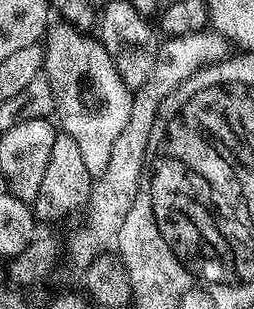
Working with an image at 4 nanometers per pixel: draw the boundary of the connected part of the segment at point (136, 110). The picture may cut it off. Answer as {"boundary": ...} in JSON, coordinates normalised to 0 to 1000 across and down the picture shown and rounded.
{"boundary":[[[807,100],[764,113],[701,113],[634,129],[622,191],[606,191],[606,230],[575,252],[575,269],[543,282],[520,304],[512,385],[496,385],[496,411],[480,411],[465,450],[449,450],[449,476],[433,485],[417,553],[362,589],[362,625],[346,634],[339,686],[327,693],[331,728],[315,728],[260,767],[260,832],[283,841],[283,871],[299,890],[323,890],[354,851],[394,825],[429,816],[453,796],[465,761],[480,748],[480,722],[496,722],[496,696],[512,696],[512,670],[551,615],[551,579],[567,566],[575,515],[575,463],[591,450],[591,411],[606,411],[606,385],[622,372],[622,346],[720,262],[748,243],[846,197],[902,181],[906,146],[870,107]]]}

